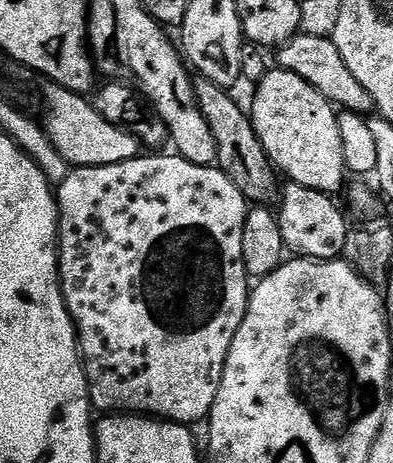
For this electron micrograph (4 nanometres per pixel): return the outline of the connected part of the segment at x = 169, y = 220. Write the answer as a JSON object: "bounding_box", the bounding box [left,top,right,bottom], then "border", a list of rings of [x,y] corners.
{"bounding_box":[55,154,250,426],"border":[[[179,154],[144,155],[110,166],[72,168],[68,177],[58,186],[55,193],[58,213],[58,292],[76,328],[78,351],[91,407],[95,411],[97,408],[100,414],[139,414],[192,426],[195,420],[203,421],[214,406],[228,351],[248,309],[250,277],[244,268],[242,234],[248,221],[250,200],[245,189],[241,185],[239,188],[220,166],[198,166],[183,160]]]}

